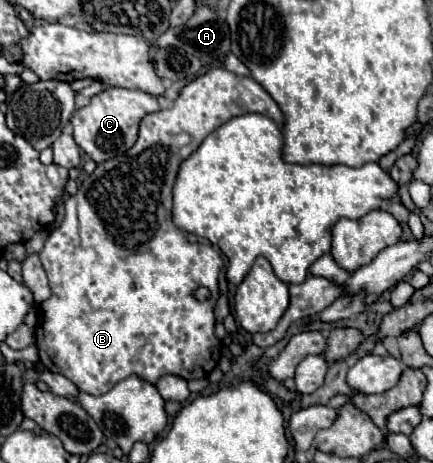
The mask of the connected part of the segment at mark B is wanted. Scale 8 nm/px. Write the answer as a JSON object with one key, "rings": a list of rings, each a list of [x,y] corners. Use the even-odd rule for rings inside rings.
{"rings":[[[214,67],[204,77],[186,85],[172,109],[146,115],[140,123],[134,147],[100,163],[94,173],[82,181],[78,193],[64,203],[64,219],[60,227],[49,234],[40,251],[52,297],[38,305],[36,347],[48,371],[64,375],[84,393],[104,395],[112,385],[134,373],[150,383],[156,383],[168,373],[190,381],[208,377],[218,365],[222,343],[214,337],[214,305],[218,297],[218,275],[224,267],[223,257],[211,244],[190,243],[186,233],[172,223],[172,187],[180,163],[188,159],[214,129],[244,113],[262,113],[280,127],[284,125],[280,107],[260,83],[252,77],[240,77],[222,67]],[[198,287],[210,287],[212,299],[204,303],[196,301],[194,291]]]}

